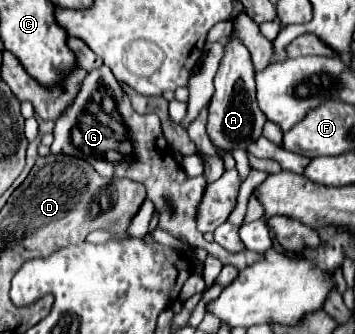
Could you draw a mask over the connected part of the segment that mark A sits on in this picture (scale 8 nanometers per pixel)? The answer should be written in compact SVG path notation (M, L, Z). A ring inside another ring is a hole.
M231 36L229 42L225 44L225 56L215 76L215 94L209 102L209 116L207 116L207 134L217 150L227 150L227 152L233 148L247 150L251 142L261 138L267 118L263 116L263 112L259 112L253 78L255 78L255 70L249 50L237 36Z

